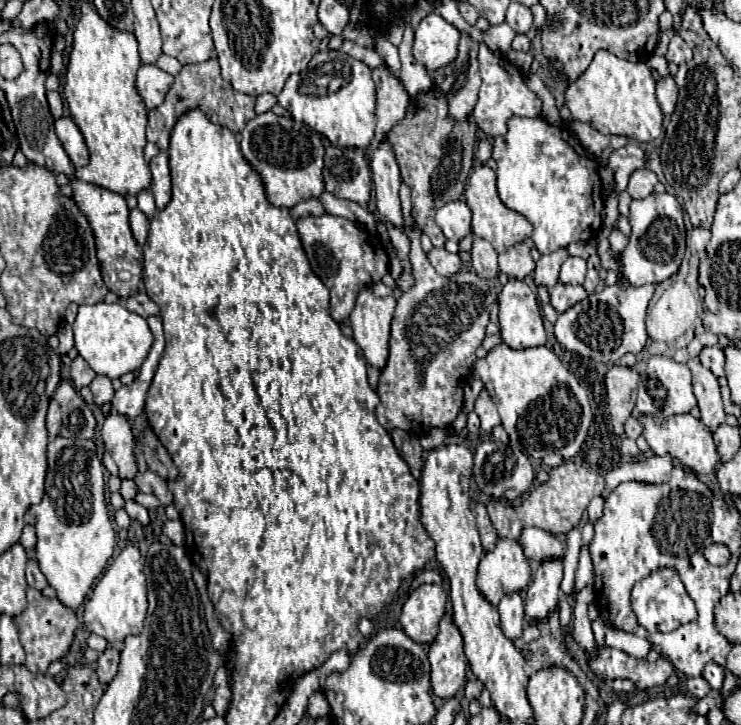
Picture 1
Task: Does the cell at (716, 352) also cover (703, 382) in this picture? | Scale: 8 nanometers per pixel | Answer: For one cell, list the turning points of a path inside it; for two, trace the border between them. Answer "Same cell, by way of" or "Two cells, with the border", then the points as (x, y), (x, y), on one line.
Two cells, with the border (698, 359), (698, 361), (706, 369), (709, 369), (718, 379)

